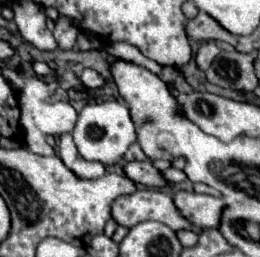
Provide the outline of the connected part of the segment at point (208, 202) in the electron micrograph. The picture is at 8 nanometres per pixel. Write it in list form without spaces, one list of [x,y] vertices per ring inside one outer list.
[[[176,192],[172,196],[174,206],[190,224],[200,228],[216,228],[220,220],[220,210],[226,206],[222,198],[196,194],[196,192]]]

